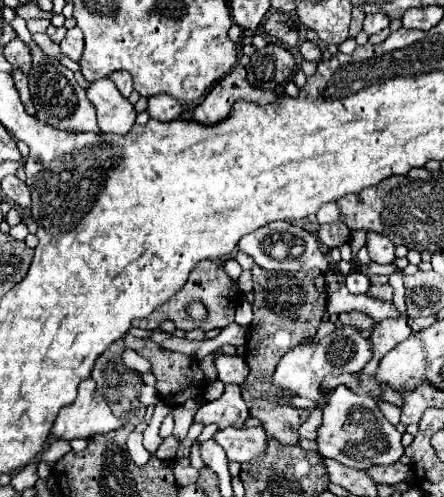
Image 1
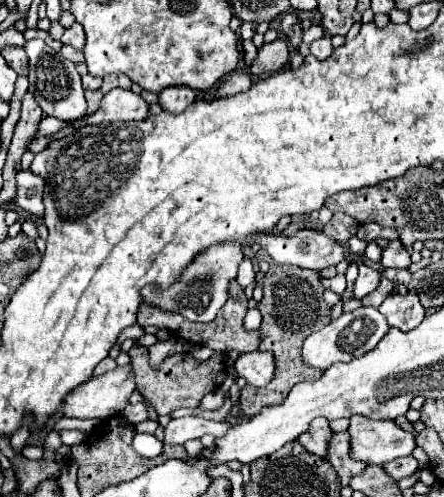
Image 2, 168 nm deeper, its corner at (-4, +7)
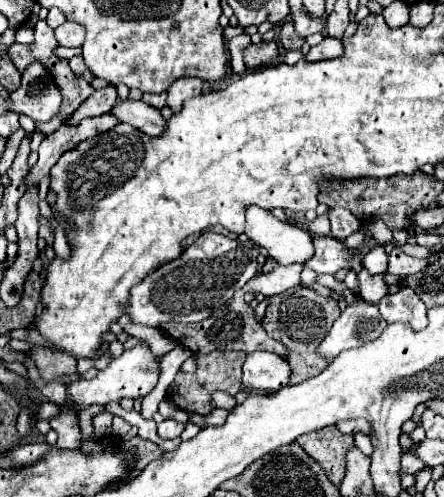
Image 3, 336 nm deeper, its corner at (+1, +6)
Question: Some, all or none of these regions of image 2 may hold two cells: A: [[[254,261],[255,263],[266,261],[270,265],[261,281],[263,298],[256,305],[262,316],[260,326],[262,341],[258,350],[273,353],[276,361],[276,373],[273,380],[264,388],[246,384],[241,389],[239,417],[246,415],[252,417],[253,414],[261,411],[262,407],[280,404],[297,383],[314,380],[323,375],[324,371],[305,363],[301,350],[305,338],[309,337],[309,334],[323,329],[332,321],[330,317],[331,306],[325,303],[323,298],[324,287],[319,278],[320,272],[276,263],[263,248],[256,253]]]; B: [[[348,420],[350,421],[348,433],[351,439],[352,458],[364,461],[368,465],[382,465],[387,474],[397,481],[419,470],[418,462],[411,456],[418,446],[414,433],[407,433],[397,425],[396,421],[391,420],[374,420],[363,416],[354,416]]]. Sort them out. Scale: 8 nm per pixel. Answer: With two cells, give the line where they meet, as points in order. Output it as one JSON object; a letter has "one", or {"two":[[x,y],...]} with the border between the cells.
{"A":"one","B":{"two":[[410,455],[393,458],[382,465]]}}

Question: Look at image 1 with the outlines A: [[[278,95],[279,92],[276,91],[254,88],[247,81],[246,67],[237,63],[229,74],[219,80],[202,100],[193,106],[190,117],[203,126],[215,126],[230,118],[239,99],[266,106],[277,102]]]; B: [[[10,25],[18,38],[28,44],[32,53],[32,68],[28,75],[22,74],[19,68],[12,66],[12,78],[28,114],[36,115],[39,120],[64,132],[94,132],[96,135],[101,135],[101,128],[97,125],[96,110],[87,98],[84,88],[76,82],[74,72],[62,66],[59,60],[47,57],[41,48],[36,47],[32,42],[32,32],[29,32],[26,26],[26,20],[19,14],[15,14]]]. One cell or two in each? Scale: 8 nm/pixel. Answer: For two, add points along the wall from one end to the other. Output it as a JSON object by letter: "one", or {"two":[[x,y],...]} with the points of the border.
{"A":"one","B":{"two":[[28,75],[27,86],[36,114]]}}

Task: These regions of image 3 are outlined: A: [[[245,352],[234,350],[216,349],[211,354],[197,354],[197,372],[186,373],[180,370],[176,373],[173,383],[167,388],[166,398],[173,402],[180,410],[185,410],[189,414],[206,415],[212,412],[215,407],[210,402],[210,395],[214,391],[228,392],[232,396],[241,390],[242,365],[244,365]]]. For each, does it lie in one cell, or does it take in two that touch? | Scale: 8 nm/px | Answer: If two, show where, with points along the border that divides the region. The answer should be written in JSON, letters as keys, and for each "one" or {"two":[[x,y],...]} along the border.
{"A":"one"}

